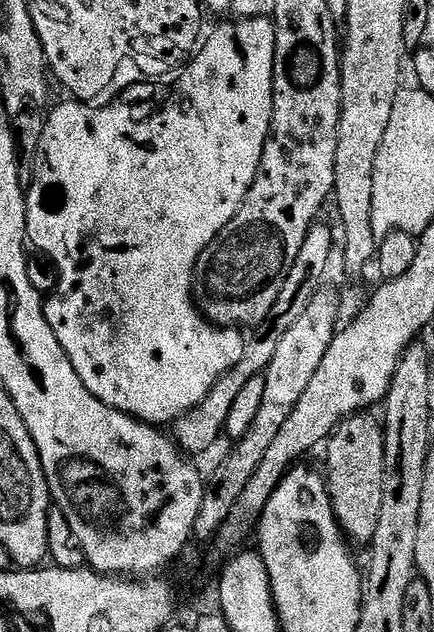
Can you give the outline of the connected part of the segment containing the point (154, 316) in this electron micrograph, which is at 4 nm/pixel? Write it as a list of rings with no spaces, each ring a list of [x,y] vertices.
[[[271,18],[263,19],[242,19],[239,21],[231,21],[232,23],[224,23],[212,36],[209,34],[203,40],[202,46],[193,55],[191,63],[179,72],[178,78],[175,80],[175,87],[165,98],[167,107],[163,107],[164,111],[159,110],[154,117],[146,117],[140,119],[136,115],[140,115],[140,109],[126,109],[124,113],[120,111],[112,112],[90,112],[87,108],[78,106],[62,107],[60,111],[52,111],[53,117],[51,123],[48,124],[48,130],[40,131],[40,148],[36,151],[36,180],[33,181],[32,187],[27,188],[26,198],[28,200],[28,212],[26,213],[26,221],[28,222],[28,243],[36,246],[44,255],[49,255],[56,262],[56,267],[60,270],[60,284],[56,287],[56,292],[52,296],[47,296],[44,304],[44,316],[50,325],[50,329],[54,329],[54,337],[58,337],[58,341],[62,345],[62,349],[66,349],[66,357],[70,357],[70,365],[74,365],[74,369],[78,373],[78,377],[82,377],[82,385],[86,385],[86,389],[90,389],[90,393],[94,393],[94,397],[98,397],[106,405],[110,405],[114,409],[118,409],[122,413],[131,415],[134,419],[139,419],[145,423],[153,425],[164,425],[160,423],[171,424],[180,418],[181,415],[187,414],[203,402],[208,394],[221,377],[227,373],[231,367],[238,365],[238,361],[242,361],[242,353],[246,346],[246,339],[239,330],[225,329],[216,326],[215,323],[208,322],[204,318],[199,306],[194,302],[194,276],[196,273],[196,264],[200,262],[200,255],[212,244],[222,233],[222,229],[226,229],[226,225],[230,225],[230,221],[238,213],[238,209],[244,204],[244,199],[248,195],[248,190],[254,185],[256,175],[260,172],[260,162],[262,161],[262,153],[264,146],[268,140],[268,136],[272,134],[272,94],[274,93],[274,61],[276,60],[276,24]]]

